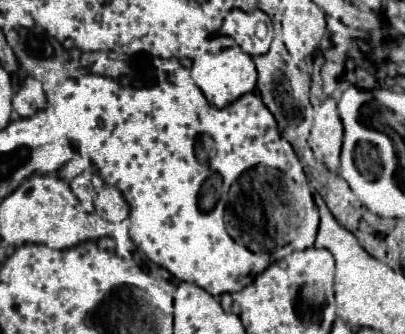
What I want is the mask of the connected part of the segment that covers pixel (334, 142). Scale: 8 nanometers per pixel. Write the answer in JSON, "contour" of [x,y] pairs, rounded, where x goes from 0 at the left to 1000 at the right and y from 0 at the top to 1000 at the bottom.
{"contour":[[[820,287],[800,293],[790,317],[780,317],[770,407],[820,509],[835,509],[835,467],[844,437],[844,371],[830,329],[830,299]]]}

